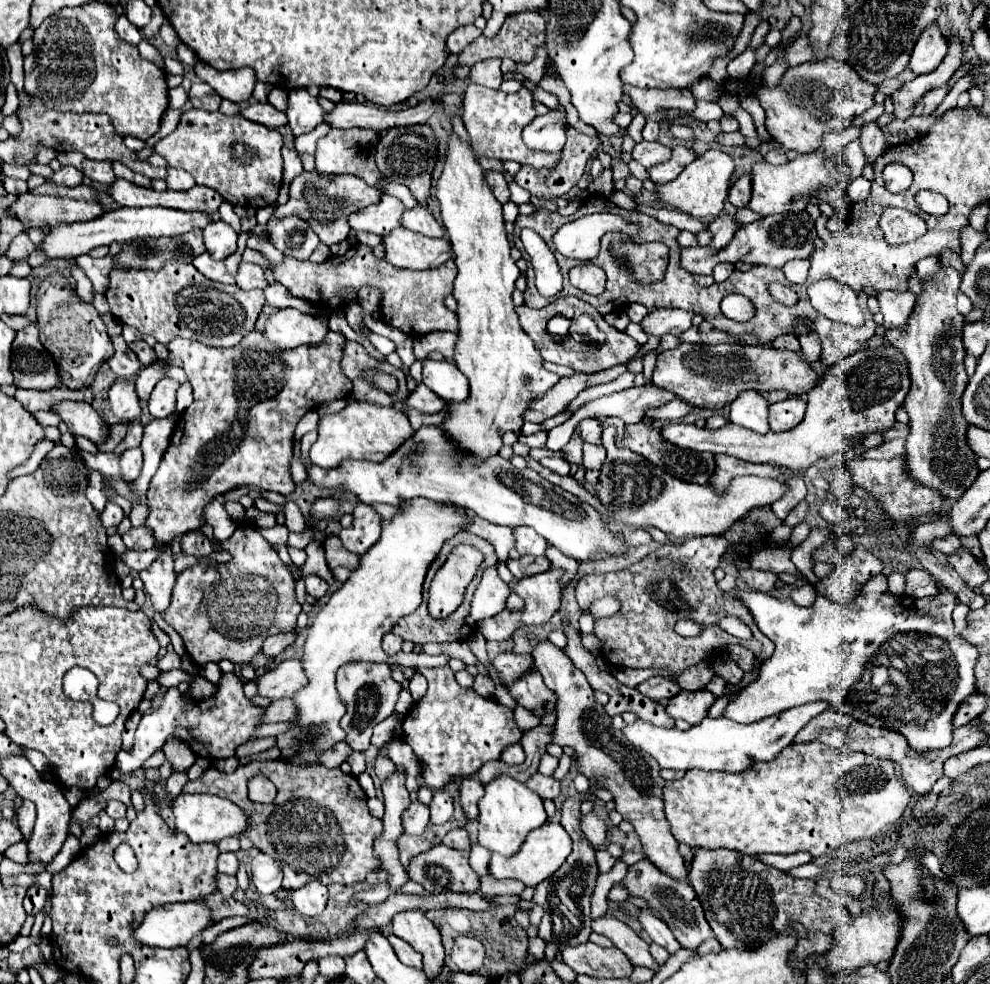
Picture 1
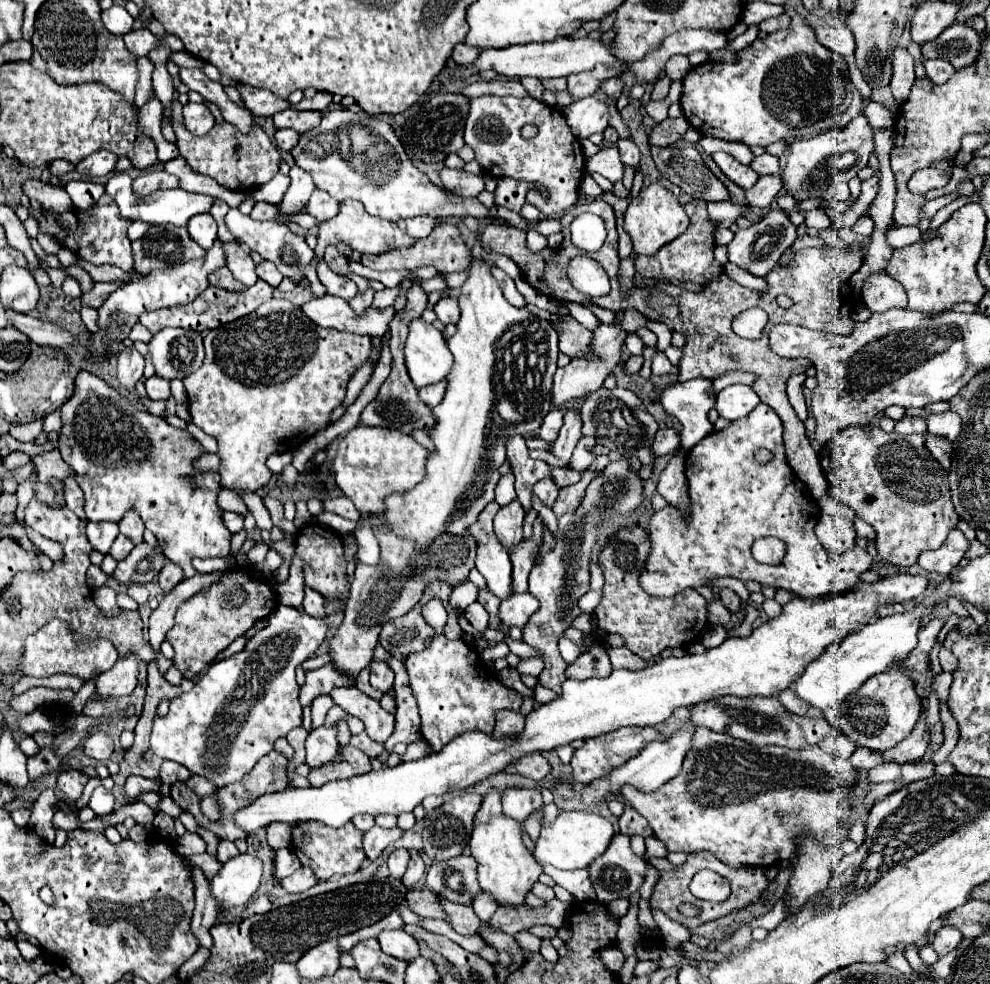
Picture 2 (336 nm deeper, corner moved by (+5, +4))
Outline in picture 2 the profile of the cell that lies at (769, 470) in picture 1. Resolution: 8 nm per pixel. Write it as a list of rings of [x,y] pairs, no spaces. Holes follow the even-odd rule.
[[[759,403],[759,407],[753,409],[745,419],[733,421],[733,425],[723,431],[709,433],[687,453],[687,459],[689,461],[685,475],[689,479],[691,507],[681,511],[667,505],[665,509],[653,513],[649,523],[649,539],[653,547],[639,577],[639,585],[645,593],[661,599],[675,597],[687,587],[709,587],[711,581],[719,577],[735,577],[743,583],[757,581],[761,585],[771,585],[773,589],[787,589],[799,597],[837,595],[861,583],[859,575],[871,567],[869,553],[861,547],[853,547],[843,555],[833,555],[821,547],[813,531],[821,515],[819,505],[809,495],[805,483],[793,475],[793,469],[785,459],[781,419],[769,405]],[[759,449],[771,449],[773,459],[759,463],[755,459],[755,453]],[[761,537],[777,537],[787,545],[787,553],[779,565],[761,565],[753,559],[751,545]]]

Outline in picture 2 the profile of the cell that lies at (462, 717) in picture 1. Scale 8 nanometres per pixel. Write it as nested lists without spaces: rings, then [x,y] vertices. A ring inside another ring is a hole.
[[[431,599],[422,607],[422,615],[435,630],[435,637],[421,653],[409,655],[405,659],[405,667],[411,689],[419,703],[423,739],[435,751],[441,751],[449,741],[467,731],[491,733],[495,723],[495,711],[519,711],[523,695],[499,683],[495,673],[483,663],[477,649],[469,647],[465,641],[449,641],[443,635],[448,614],[437,599]]]

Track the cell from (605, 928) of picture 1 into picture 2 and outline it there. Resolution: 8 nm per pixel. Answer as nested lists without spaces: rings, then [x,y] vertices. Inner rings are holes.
[[[621,727],[617,731],[599,735],[599,737],[589,737],[585,739],[585,745],[575,749],[573,759],[571,759],[571,769],[573,769],[573,783],[587,785],[593,779],[605,777],[613,767],[619,767],[621,763],[627,763],[631,757],[639,755],[649,743],[653,741],[665,741],[665,733],[657,731],[653,727]]]

